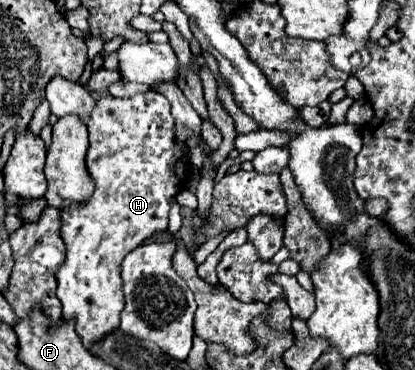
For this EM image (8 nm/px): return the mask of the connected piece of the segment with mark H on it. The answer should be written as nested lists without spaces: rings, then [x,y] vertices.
[[[159,92],[135,94],[131,98],[115,98],[105,94],[97,100],[91,112],[87,170],[95,180],[95,194],[87,204],[69,204],[61,210],[61,238],[67,246],[67,258],[57,272],[57,298],[63,304],[63,320],[73,320],[83,344],[91,348],[119,328],[119,314],[125,306],[121,290],[121,260],[135,250],[143,240],[151,238],[155,230],[167,230],[169,200],[179,192],[179,186],[187,180],[185,168],[189,166],[187,150],[175,140],[173,116],[169,100]]]

